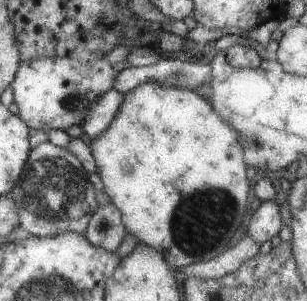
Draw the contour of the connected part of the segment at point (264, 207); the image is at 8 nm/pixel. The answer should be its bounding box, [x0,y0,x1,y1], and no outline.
[245,200,281,244]

